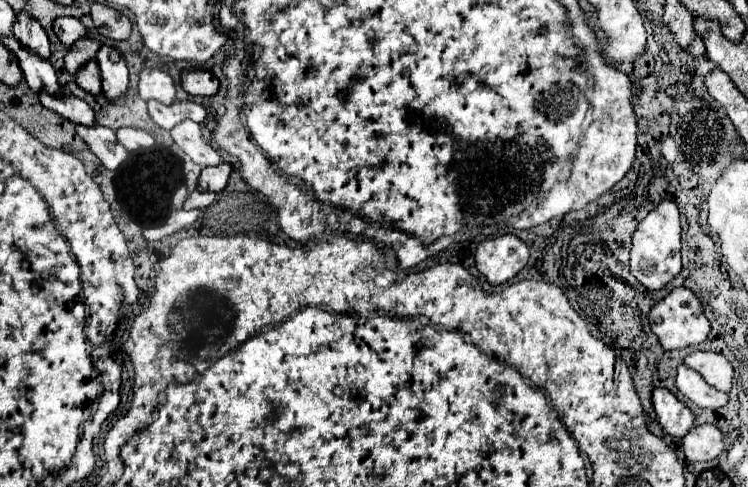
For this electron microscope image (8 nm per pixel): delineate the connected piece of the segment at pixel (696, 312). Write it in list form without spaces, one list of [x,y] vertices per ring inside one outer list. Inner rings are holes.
[[[684,286],[674,288],[666,298],[656,302],[648,314],[648,320],[650,320],[652,332],[658,336],[664,350],[676,350],[676,348],[700,344],[710,334],[710,322],[702,312],[702,304],[698,296],[690,288],[684,288]]]

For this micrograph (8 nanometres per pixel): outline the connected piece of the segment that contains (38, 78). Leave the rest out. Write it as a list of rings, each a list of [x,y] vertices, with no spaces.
[[[14,36],[6,38],[6,42],[2,42],[2,44],[18,58],[22,74],[24,74],[28,86],[34,92],[42,92],[42,90],[48,92],[48,94],[58,94],[60,92],[56,72],[54,72],[54,68],[48,60],[38,58],[36,54],[30,54],[30,50],[26,50]]]

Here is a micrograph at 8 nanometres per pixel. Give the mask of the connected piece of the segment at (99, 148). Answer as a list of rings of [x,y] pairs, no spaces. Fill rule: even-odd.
[[[76,126],[76,132],[108,170],[116,170],[128,160],[128,150],[116,140],[116,132],[108,126]]]

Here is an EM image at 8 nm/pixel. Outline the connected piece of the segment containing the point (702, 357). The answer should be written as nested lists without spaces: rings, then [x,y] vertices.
[[[692,352],[686,360],[684,360],[686,366],[692,366],[696,372],[702,374],[702,378],[722,390],[722,392],[730,392],[732,388],[732,364],[722,356],[722,354],[716,354],[716,352]]]

